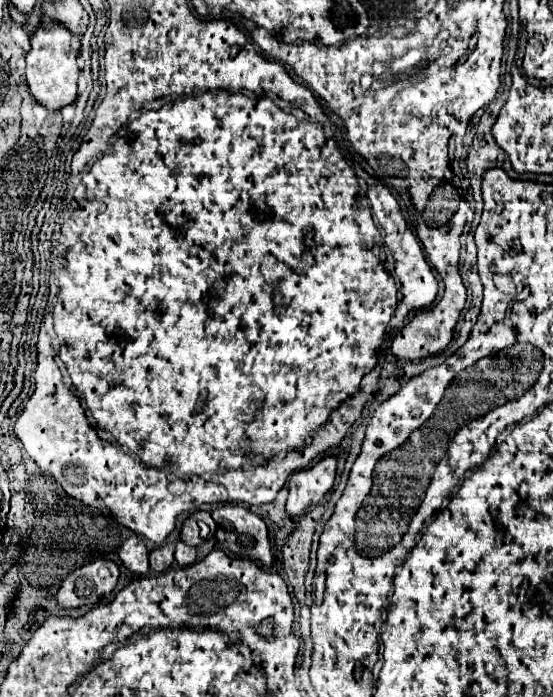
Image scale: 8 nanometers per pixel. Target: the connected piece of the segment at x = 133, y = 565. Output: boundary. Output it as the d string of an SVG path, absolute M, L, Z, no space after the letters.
M130 537L120 547L120 561L122 565L138 575L144 575L150 571L148 567L148 545L140 537Z

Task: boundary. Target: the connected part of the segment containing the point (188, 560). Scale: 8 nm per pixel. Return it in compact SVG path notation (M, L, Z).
M178 541L174 559L176 559L176 563L178 563L180 567L188 567L188 565L192 565L194 559L196 559L196 547L190 547L190 545L186 545L184 541Z

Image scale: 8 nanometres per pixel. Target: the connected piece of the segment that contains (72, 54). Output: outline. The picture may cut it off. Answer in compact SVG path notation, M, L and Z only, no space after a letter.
M40 23L30 37L30 51L26 55L26 83L32 95L48 109L62 109L78 95L78 65L76 51L70 45L72 33L62 23Z

